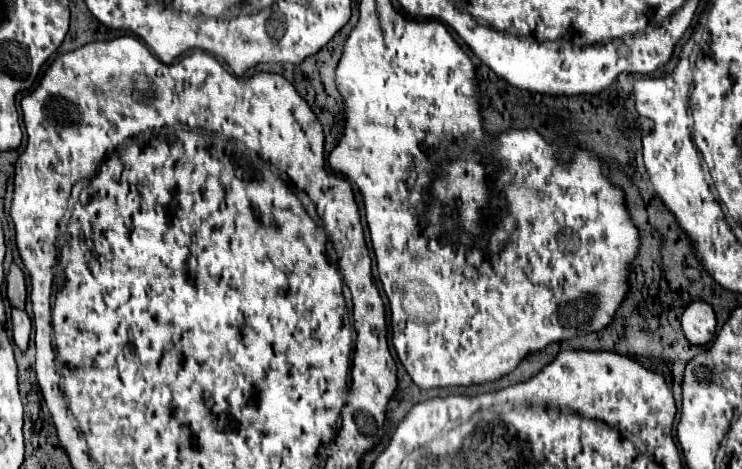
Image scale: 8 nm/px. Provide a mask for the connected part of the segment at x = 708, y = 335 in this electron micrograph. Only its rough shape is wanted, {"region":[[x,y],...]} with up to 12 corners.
{"region":[[692,300],[682,332],[692,344],[708,344],[716,316],[708,302]]}

